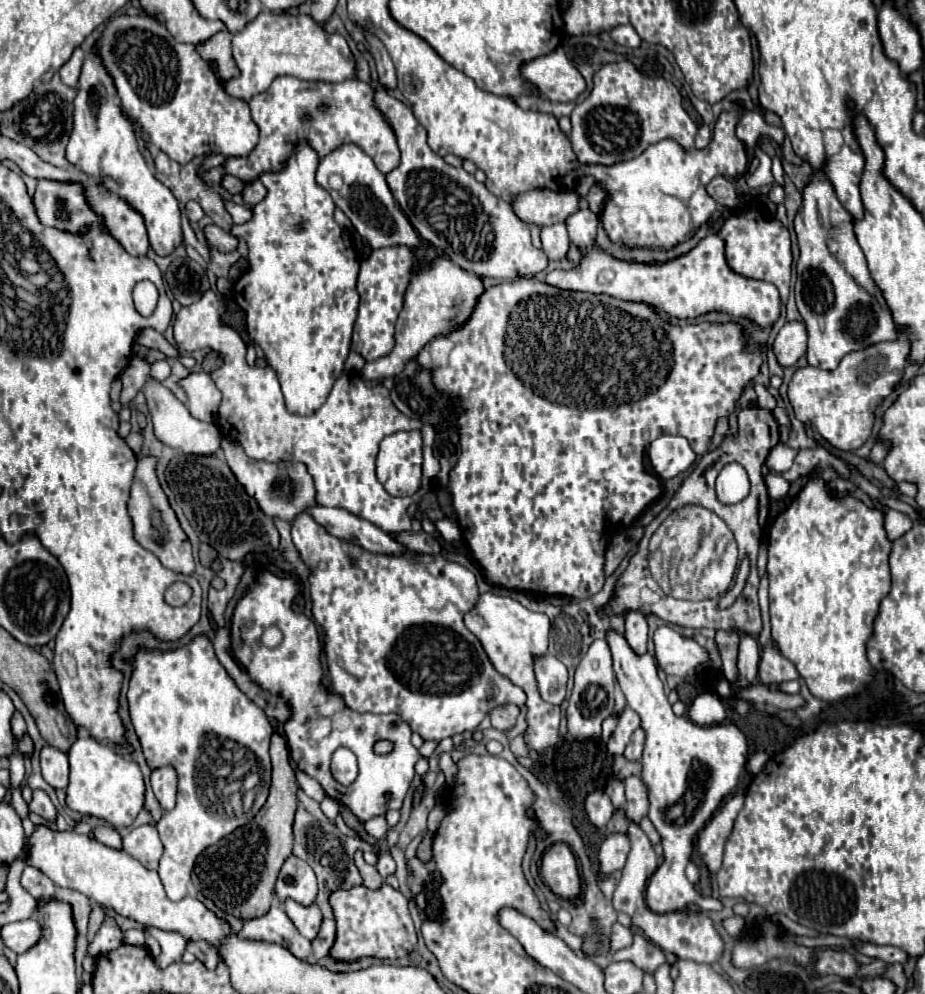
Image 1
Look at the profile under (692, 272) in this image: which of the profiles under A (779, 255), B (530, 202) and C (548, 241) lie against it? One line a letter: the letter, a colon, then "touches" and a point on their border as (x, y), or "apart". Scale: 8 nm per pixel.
A: touches (746, 276)
B: touches (574, 212)
C: touches (567, 233)

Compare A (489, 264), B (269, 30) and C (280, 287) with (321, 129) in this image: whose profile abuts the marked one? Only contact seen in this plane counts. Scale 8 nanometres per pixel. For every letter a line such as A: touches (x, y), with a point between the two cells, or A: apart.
A: touches (391, 128)
B: touches (300, 79)
C: touches (290, 156)

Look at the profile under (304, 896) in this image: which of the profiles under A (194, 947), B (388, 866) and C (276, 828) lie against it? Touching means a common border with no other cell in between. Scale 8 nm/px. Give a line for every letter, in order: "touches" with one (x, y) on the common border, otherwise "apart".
A: apart
B: apart
C: touches (278, 874)

